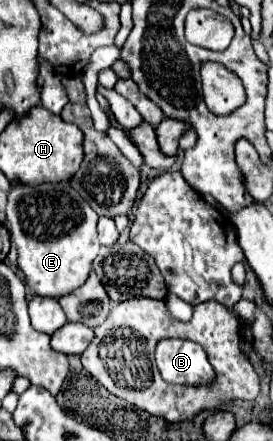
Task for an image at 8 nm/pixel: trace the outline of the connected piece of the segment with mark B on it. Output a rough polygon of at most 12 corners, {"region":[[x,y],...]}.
{"region":[[161,340],[157,366],[169,384],[207,384],[205,350],[187,340]]}

